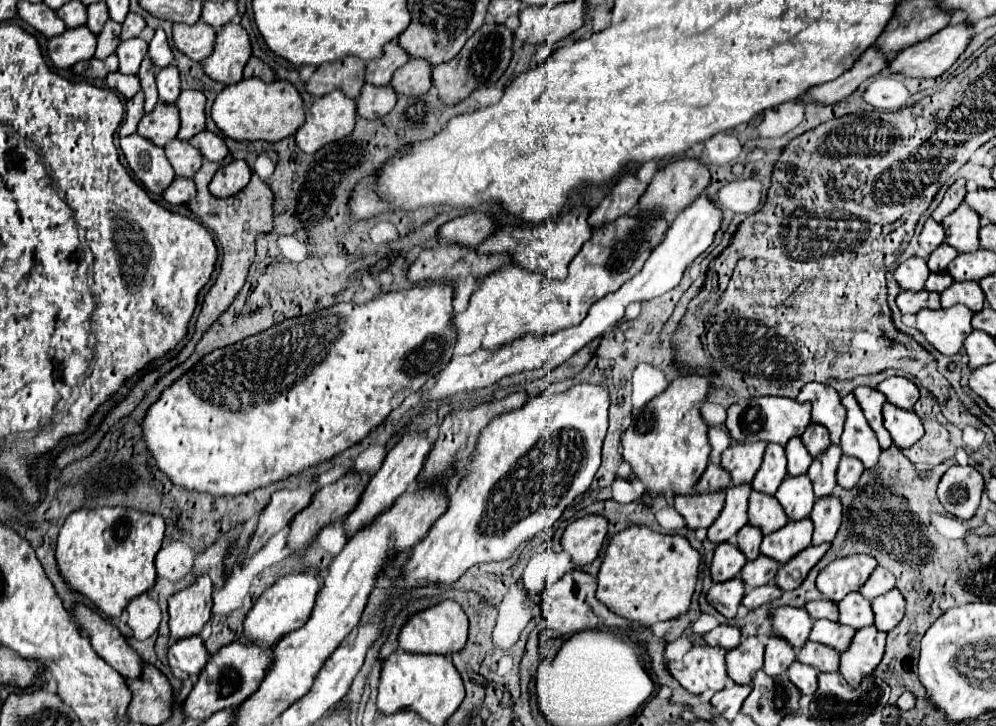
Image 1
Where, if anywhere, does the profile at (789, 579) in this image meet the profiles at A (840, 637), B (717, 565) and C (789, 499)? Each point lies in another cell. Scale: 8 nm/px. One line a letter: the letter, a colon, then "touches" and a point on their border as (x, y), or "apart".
A: apart
B: apart
C: apart

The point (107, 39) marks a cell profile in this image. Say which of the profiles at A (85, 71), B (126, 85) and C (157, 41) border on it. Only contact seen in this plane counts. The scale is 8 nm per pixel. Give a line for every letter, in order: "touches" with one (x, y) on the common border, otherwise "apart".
A: touches (104, 58)
B: apart
C: apart

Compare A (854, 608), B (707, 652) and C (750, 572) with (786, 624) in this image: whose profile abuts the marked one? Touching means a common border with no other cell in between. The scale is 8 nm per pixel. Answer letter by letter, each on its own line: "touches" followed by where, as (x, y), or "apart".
A: apart
B: apart
C: apart

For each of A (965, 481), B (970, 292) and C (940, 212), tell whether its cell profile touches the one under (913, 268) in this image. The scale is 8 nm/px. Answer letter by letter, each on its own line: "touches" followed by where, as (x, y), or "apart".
A: apart
B: apart
C: apart

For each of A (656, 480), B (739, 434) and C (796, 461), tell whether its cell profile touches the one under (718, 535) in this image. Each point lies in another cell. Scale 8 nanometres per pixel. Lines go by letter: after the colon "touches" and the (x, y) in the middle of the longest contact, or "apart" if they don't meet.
A: apart
B: apart
C: apart

